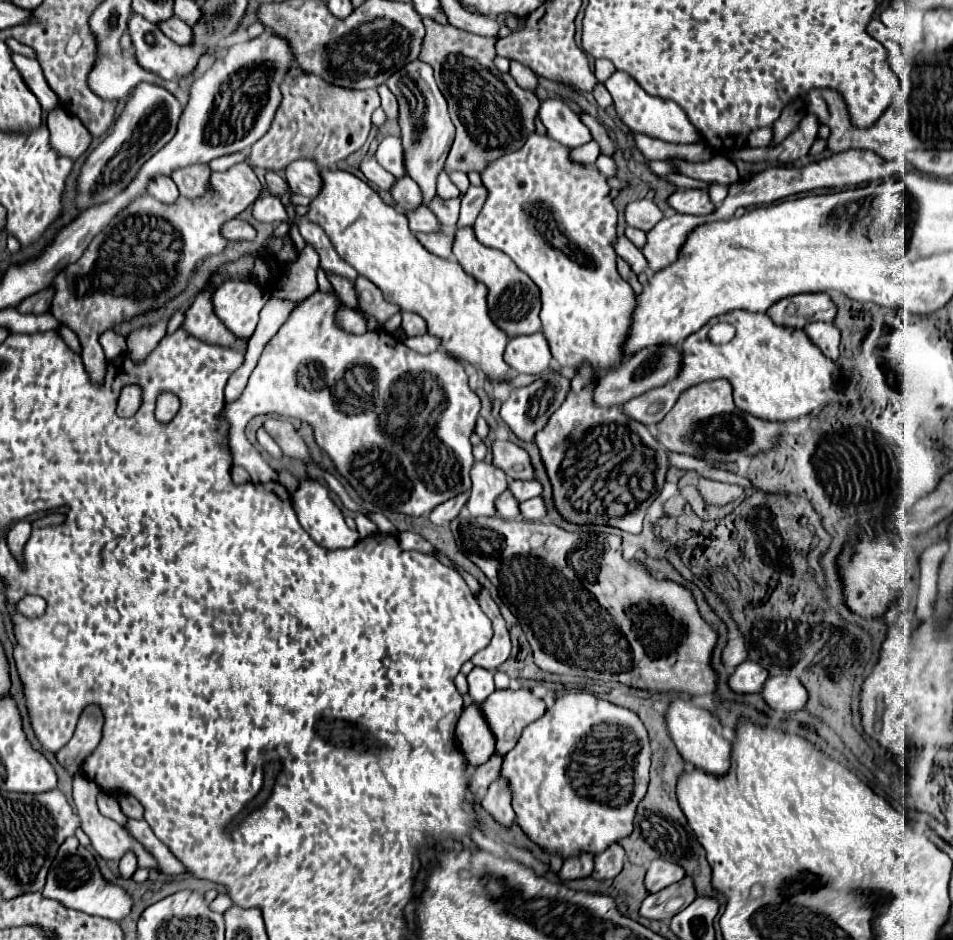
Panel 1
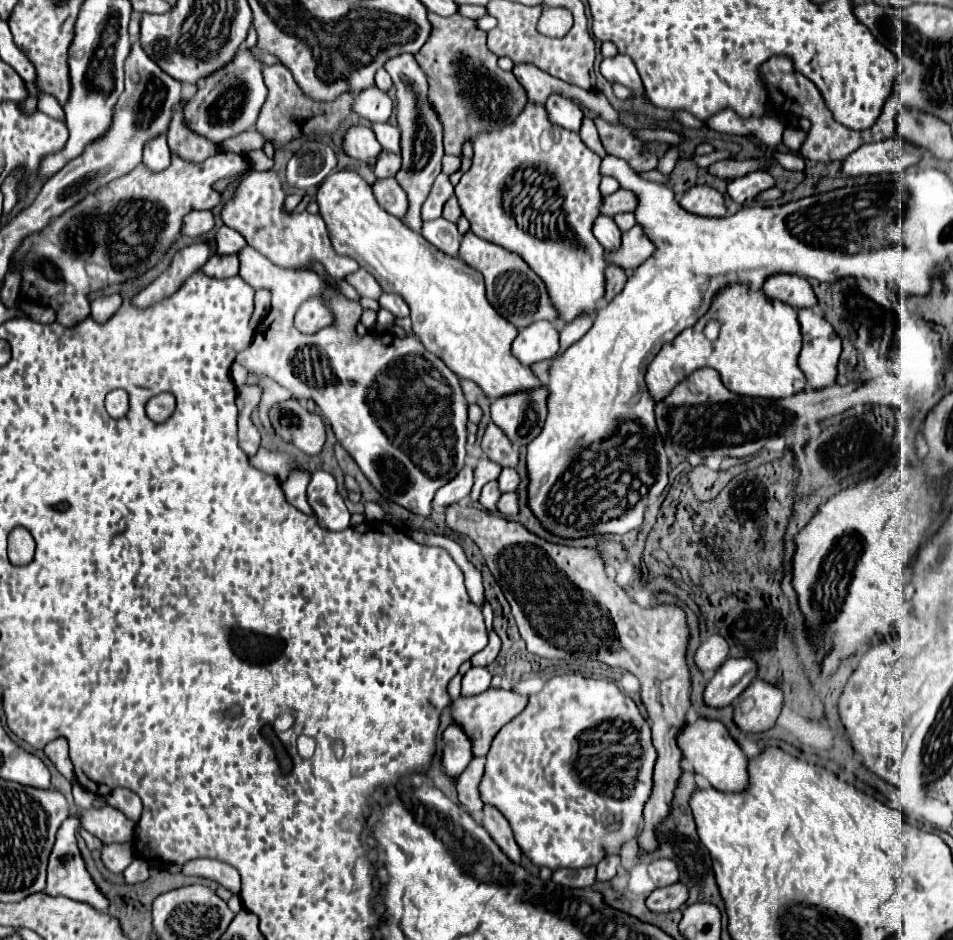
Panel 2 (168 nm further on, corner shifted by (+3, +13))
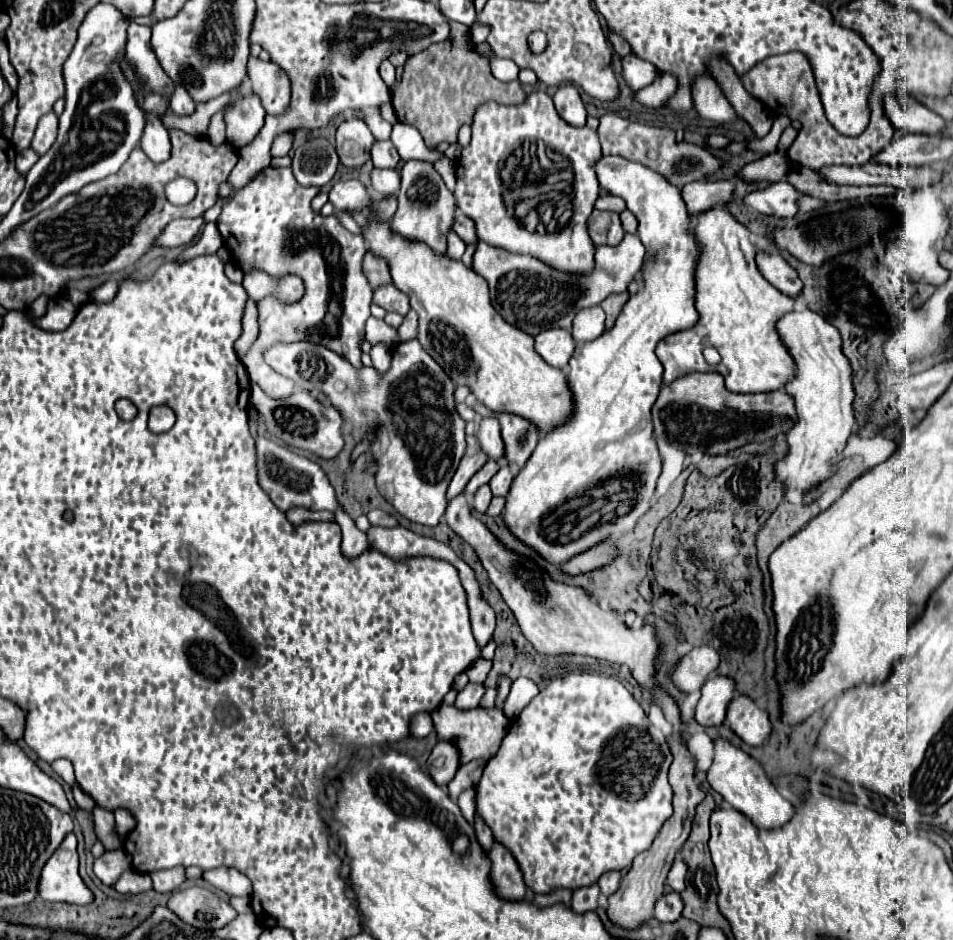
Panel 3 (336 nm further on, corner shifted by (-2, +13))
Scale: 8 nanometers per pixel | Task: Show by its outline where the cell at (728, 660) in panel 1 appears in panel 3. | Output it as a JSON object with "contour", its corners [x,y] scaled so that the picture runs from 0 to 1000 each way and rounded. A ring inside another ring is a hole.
{"contour":[[[744,687],[727,689],[723,696],[719,696],[704,713],[702,721],[708,728],[710,734],[725,738],[733,734],[744,717],[752,713],[752,694],[744,691]]]}

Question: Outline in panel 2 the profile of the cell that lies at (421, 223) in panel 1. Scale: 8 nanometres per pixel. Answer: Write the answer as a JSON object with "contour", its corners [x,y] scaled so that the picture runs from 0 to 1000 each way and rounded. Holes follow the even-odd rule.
{"contour":[[[405,189],[405,191],[395,191],[390,200],[392,200],[392,209],[399,215],[399,219],[411,230],[424,234],[428,226],[428,209],[420,200],[420,196],[413,189]]]}

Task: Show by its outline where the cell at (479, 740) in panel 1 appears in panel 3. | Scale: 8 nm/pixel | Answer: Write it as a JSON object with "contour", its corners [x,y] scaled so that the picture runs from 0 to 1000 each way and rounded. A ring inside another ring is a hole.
{"contour":[[[459,789],[459,794],[454,796],[448,809],[448,817],[450,817],[450,826],[459,836],[469,836],[477,828],[482,817],[480,796],[471,789]]]}

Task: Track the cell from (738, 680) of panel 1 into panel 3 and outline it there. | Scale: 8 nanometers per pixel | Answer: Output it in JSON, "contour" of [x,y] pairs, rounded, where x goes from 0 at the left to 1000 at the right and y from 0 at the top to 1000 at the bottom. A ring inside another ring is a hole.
{"contour":[[[746,719],[738,732],[736,732],[736,743],[729,753],[729,766],[736,772],[757,772],[761,766],[763,749],[769,743],[769,726],[765,721],[752,721]]]}

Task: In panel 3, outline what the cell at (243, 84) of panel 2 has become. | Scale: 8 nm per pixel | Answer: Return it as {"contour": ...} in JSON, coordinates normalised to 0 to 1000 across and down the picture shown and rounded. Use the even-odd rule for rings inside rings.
{"contour":[[[261,100],[257,104],[251,102],[251,106],[236,119],[238,149],[249,157],[261,153],[276,136],[276,128],[278,117],[274,113],[274,106],[268,100]]]}

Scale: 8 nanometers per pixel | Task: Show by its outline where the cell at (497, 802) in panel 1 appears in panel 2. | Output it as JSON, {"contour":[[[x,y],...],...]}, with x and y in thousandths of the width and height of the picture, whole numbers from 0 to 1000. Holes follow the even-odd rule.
{"contour":[[[508,855],[506,879],[516,887],[520,898],[525,902],[529,902],[529,909],[533,909],[533,913],[537,913],[537,917],[546,917],[546,902],[539,894],[537,881],[535,881],[531,868],[523,860],[518,860],[514,855]]]}

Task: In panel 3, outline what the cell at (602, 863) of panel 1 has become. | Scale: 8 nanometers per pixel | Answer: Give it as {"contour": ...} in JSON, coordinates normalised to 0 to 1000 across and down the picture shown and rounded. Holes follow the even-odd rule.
{"contour":[[[639,928],[639,930],[633,930],[626,940],[629,940],[633,953],[641,953],[650,945],[650,938],[652,938],[652,930],[650,928]]]}

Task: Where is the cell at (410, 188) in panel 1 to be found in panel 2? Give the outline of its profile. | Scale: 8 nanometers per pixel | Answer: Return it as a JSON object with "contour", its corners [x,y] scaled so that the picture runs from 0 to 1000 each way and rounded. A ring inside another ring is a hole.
{"contour":[[[405,160],[399,164],[395,177],[392,177],[392,185],[397,191],[403,191],[403,189],[413,189],[420,181],[420,166],[418,164],[407,164]]]}

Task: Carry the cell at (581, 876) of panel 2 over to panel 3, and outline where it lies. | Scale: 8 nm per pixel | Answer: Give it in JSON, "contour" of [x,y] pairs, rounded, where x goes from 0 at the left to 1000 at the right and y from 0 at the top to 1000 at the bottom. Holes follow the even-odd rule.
{"contour":[[[626,940],[601,949],[601,962],[599,962],[599,966],[605,972],[614,972],[618,968],[626,968],[626,964],[629,964],[629,943]]]}

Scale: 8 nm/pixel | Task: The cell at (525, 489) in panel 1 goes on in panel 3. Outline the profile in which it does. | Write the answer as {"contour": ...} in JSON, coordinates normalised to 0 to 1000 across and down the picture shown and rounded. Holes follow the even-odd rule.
{"contour":[[[528,494],[528,496],[526,496],[526,500],[519,504],[519,509],[513,513],[517,528],[532,528],[536,513],[538,513],[538,504],[536,504],[534,496],[532,496],[532,494]]]}

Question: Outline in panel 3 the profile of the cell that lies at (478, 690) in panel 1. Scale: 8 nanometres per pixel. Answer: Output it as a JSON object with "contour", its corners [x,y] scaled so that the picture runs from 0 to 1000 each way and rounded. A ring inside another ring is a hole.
{"contour":[[[490,728],[490,730],[480,738],[477,751],[480,751],[482,755],[501,753],[507,738],[509,738],[509,730],[507,730],[507,728]]]}

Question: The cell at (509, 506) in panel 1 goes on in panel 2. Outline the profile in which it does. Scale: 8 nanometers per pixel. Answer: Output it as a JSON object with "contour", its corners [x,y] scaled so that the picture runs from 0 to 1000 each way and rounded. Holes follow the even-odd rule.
{"contour":[[[516,511],[516,513],[512,513],[512,515],[508,517],[506,528],[504,528],[504,536],[506,536],[512,545],[516,545],[516,547],[525,547],[523,540],[520,540],[525,528],[527,528],[527,523],[525,523],[525,519],[523,519],[523,511]]]}

